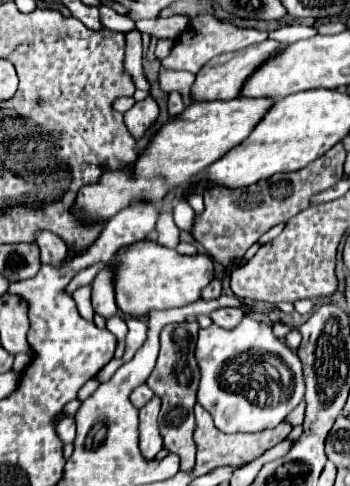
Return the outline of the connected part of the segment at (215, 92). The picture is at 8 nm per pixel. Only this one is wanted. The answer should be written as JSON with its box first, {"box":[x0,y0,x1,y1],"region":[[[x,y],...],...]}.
{"box":[191,40,283,102],"region":[[[265,40],[263,44],[255,44],[255,46],[249,46],[245,50],[239,50],[239,52],[231,52],[231,54],[221,54],[217,58],[213,58],[211,62],[207,62],[203,66],[203,70],[199,70],[193,86],[191,86],[191,100],[193,102],[205,102],[205,100],[229,100],[229,98],[237,98],[239,92],[241,92],[241,86],[243,82],[247,80],[249,74],[255,72],[255,68],[265,62],[273,50],[281,48],[283,44],[279,42],[273,42],[273,40]]]}

